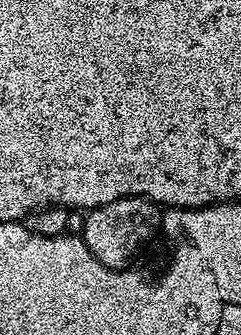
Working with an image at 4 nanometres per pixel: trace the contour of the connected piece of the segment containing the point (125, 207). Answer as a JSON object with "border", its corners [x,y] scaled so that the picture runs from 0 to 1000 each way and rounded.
{"border":[[[494,591],[456,609],[361,630],[344,642],[340,707],[390,776],[461,806],[527,806],[581,758],[581,743],[656,699],[672,639],[651,606],[614,591]]]}

